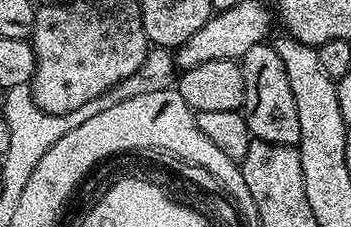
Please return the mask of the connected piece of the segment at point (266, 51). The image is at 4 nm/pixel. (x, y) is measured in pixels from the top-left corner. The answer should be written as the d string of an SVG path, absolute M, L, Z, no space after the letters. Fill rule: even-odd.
M254 41L240 62L244 73L244 101L240 110L246 117L251 136L285 147L297 145L300 141L300 116L296 114L296 101L288 86L288 72L284 70L284 61L280 61L280 53L276 53L269 42Z

